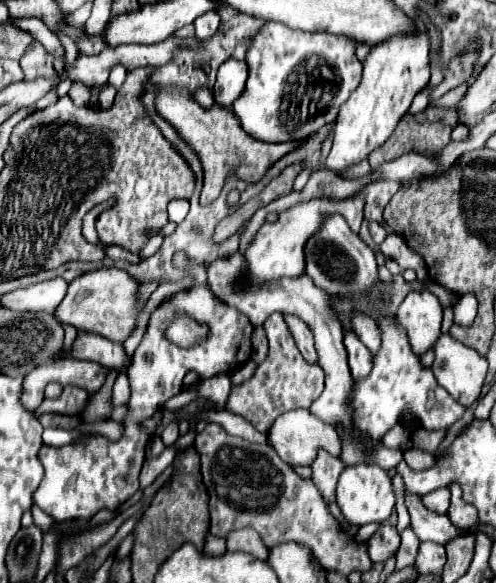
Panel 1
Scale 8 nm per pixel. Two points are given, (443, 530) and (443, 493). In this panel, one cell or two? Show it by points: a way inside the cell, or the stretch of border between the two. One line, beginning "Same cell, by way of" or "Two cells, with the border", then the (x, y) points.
Two cells, with the border (421, 496), (422, 503), (425, 505), (425, 508), (427, 508), (427, 510), (430, 510), (431, 512), (436, 512), (436, 514), (446, 514)

